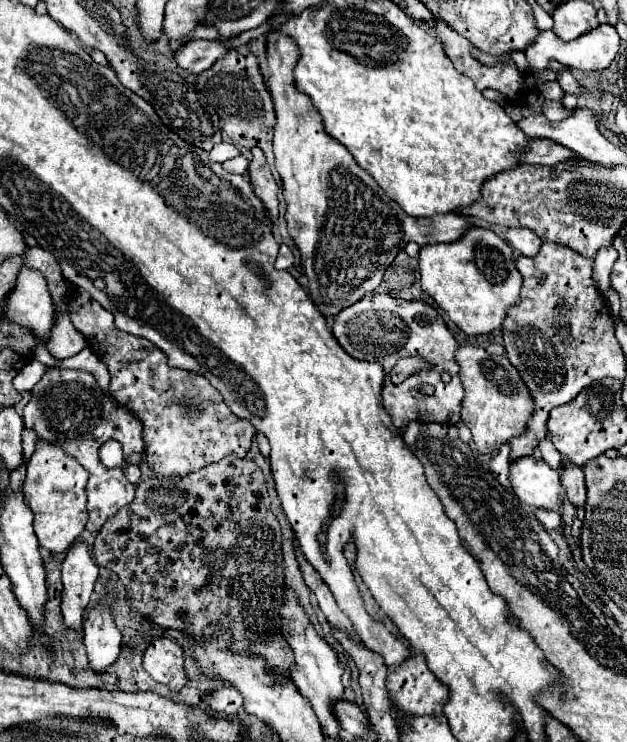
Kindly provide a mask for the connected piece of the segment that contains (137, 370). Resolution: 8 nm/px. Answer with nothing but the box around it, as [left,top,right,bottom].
[71,301,255,477]

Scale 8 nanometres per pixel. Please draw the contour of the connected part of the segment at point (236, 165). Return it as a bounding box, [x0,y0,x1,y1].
[223,155,249,173]

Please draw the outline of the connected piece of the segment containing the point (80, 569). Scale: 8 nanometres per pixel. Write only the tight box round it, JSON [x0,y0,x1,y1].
[61,541,97,635]

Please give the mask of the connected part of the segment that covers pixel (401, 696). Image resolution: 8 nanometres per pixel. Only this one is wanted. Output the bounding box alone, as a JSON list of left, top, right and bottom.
[387,653,449,715]

